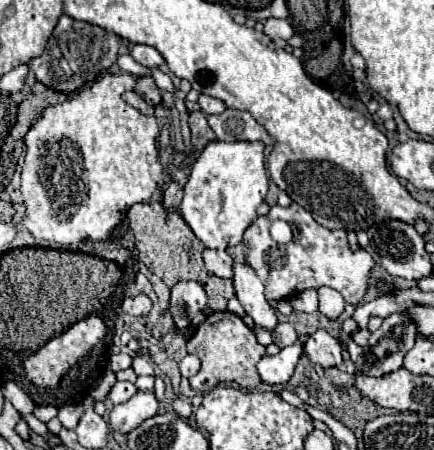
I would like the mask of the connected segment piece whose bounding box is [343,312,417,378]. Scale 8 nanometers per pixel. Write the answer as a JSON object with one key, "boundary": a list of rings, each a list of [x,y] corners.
{"boundary":[[[391,314],[383,320],[381,328],[371,332],[369,336],[369,344],[367,346],[357,346],[351,336],[347,336],[343,342],[347,346],[347,352],[349,352],[349,358],[351,362],[355,364],[355,370],[361,372],[361,374],[367,374],[367,376],[385,376],[385,374],[391,374],[395,370],[399,370],[403,366],[403,358],[405,354],[413,348],[415,344],[415,336],[417,336],[417,330],[415,330],[415,324],[405,316],[405,314]]]}

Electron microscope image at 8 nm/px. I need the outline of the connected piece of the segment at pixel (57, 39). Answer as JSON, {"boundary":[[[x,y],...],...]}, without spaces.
{"boundary":[[[63,14],[53,30],[53,36],[45,46],[45,52],[33,58],[29,64],[39,82],[59,92],[71,92],[85,86],[103,68],[107,70],[109,66],[113,66],[117,60],[117,54],[119,54],[119,38],[115,34],[99,26],[91,26],[87,22],[73,20],[67,14]]]}

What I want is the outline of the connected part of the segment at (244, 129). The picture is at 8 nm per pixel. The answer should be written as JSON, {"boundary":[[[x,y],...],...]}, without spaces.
{"boundary":[[[225,110],[221,114],[209,116],[207,120],[215,136],[223,142],[263,142],[267,150],[271,150],[273,146],[273,138],[259,122],[255,122],[249,112]]]}

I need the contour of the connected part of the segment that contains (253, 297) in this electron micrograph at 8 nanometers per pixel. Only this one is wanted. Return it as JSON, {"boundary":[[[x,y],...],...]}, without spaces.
{"boundary":[[[235,262],[233,268],[235,268],[235,274],[233,274],[235,292],[237,292],[241,306],[245,308],[247,316],[253,318],[257,328],[273,332],[275,326],[279,324],[279,320],[277,320],[275,310],[269,306],[269,302],[265,298],[263,282],[257,278],[257,274],[247,264]]]}

